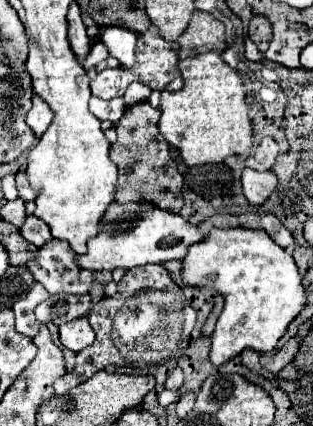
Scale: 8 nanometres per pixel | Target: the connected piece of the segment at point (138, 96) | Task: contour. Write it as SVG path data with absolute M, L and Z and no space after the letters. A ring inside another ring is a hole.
M133 82L133 84L127 88L123 100L125 100L127 106L131 106L131 104L137 104L137 102L145 102L145 100L149 98L149 94L151 94L149 86L145 86L143 82Z

